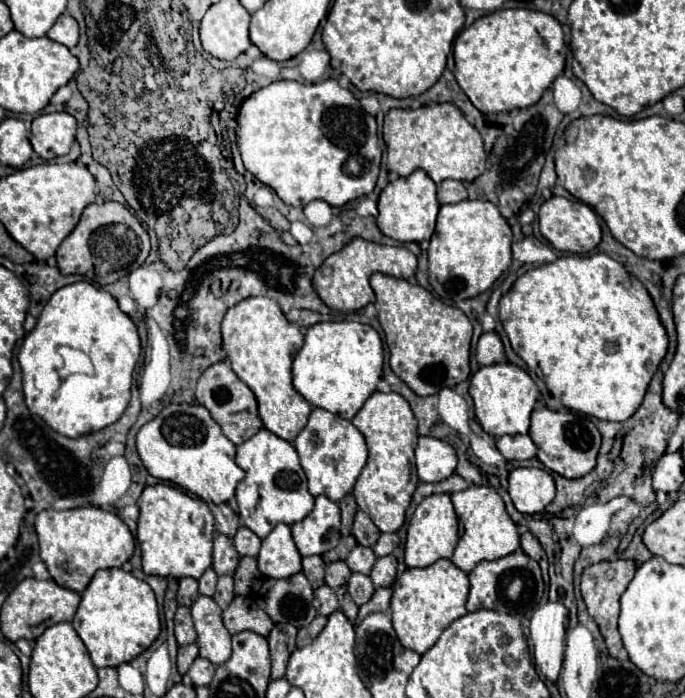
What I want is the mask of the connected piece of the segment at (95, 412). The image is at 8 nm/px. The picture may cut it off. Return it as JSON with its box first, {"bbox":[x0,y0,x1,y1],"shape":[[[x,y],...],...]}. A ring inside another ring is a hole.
{"bbox":[17,280,139,438],"shape":[[[83,280],[63,286],[45,304],[35,328],[25,336],[17,354],[27,408],[67,438],[99,432],[117,422],[125,412],[139,356],[137,328],[119,310],[117,300],[109,292]]]}

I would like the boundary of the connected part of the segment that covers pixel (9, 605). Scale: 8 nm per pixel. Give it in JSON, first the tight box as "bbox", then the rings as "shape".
{"bbox":[1,578,79,642],"shape":[[[25,578],[19,582],[19,586],[5,598],[1,608],[1,632],[11,642],[17,642],[19,638],[35,640],[39,638],[49,626],[57,622],[69,622],[75,616],[75,610],[79,606],[79,594],[67,588],[61,588],[53,580],[37,580],[37,578]]]}

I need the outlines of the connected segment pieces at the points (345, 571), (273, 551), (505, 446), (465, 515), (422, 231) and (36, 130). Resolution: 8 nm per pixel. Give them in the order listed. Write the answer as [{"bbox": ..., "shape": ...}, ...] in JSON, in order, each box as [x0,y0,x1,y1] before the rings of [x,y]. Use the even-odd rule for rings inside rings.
[{"bbox":[325,562,351,590],"shape":[[[331,562],[331,564],[327,564],[327,574],[325,574],[325,584],[327,586],[331,586],[333,590],[337,590],[339,586],[343,586],[343,584],[347,584],[349,582],[349,578],[351,578],[351,570],[349,570],[349,566],[345,564],[345,562]]]},{"bbox":[257,524,301,578],"shape":[[[277,524],[263,540],[257,562],[259,572],[267,578],[289,578],[301,572],[301,554],[287,524]]]},{"bbox":[497,436,537,460],"shape":[[[501,436],[497,438],[497,448],[507,460],[529,460],[537,454],[537,448],[529,436]]]},{"bbox":[451,486,519,572],"shape":[[[469,486],[467,490],[451,494],[459,522],[463,524],[461,540],[451,556],[451,562],[463,572],[471,572],[483,560],[503,558],[519,548],[519,532],[515,522],[509,518],[501,496],[489,486]]]},{"bbox":[377,170,439,242],"shape":[[[415,170],[407,178],[397,178],[387,184],[381,192],[378,202],[377,226],[379,230],[399,242],[421,242],[431,238],[435,230],[436,218],[439,212],[439,200],[435,194],[435,182],[423,170]]]},{"bbox":[30,112,77,159],"shape":[[[67,112],[39,114],[31,124],[30,143],[43,159],[65,156],[75,142],[77,122]]]}]

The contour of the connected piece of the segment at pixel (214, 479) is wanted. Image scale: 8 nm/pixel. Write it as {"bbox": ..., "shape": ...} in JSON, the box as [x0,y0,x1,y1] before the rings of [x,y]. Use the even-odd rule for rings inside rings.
{"bbox":[137,404,245,504],"shape":[[[167,404],[157,418],[141,426],[141,430],[137,432],[137,452],[151,476],[159,480],[169,480],[181,486],[183,490],[193,492],[205,502],[215,502],[215,504],[229,502],[235,494],[237,482],[245,476],[245,472],[235,464],[235,444],[223,436],[219,424],[201,404]]]}

